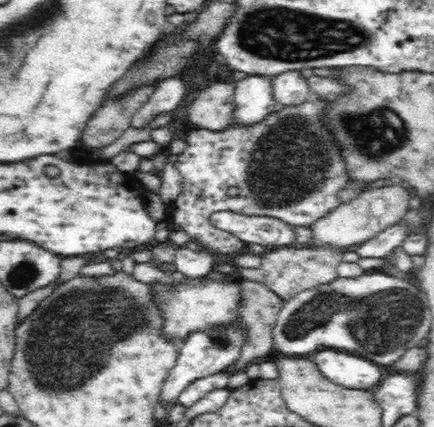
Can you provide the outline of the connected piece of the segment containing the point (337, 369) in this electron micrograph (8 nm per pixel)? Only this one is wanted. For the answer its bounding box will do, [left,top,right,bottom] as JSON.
[313,351,381,390]

